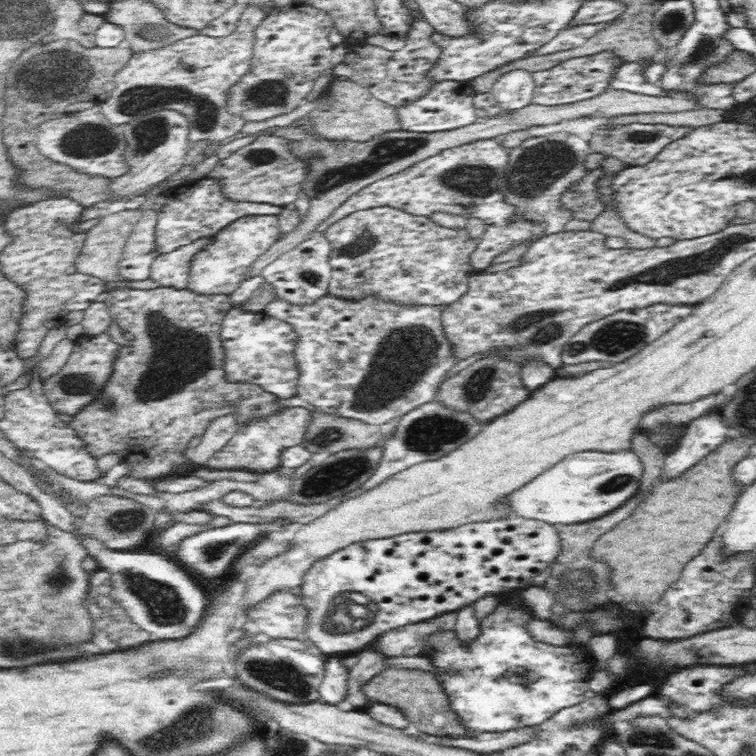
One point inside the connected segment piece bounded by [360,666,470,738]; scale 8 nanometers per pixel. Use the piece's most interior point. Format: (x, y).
(415, 692)

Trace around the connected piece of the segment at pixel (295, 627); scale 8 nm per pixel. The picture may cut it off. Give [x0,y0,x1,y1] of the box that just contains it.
[246,592,306,640]

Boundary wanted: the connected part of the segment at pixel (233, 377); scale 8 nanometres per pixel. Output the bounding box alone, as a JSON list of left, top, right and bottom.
[220,308,298,400]

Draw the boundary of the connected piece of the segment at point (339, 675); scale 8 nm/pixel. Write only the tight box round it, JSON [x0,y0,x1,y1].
[318,656,350,706]

